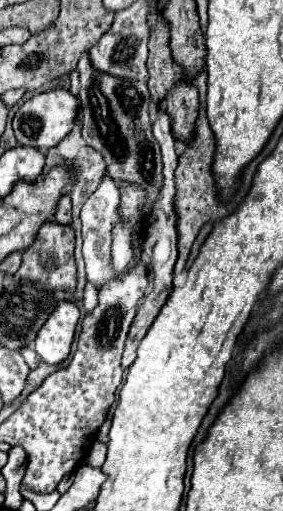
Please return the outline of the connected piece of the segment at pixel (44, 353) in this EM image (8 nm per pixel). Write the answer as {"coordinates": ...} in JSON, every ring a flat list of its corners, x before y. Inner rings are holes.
{"coordinates":[[57,302,55,310,41,326,35,338,35,352,47,364,59,364,67,358,73,334,79,322,79,308,75,302]]}

